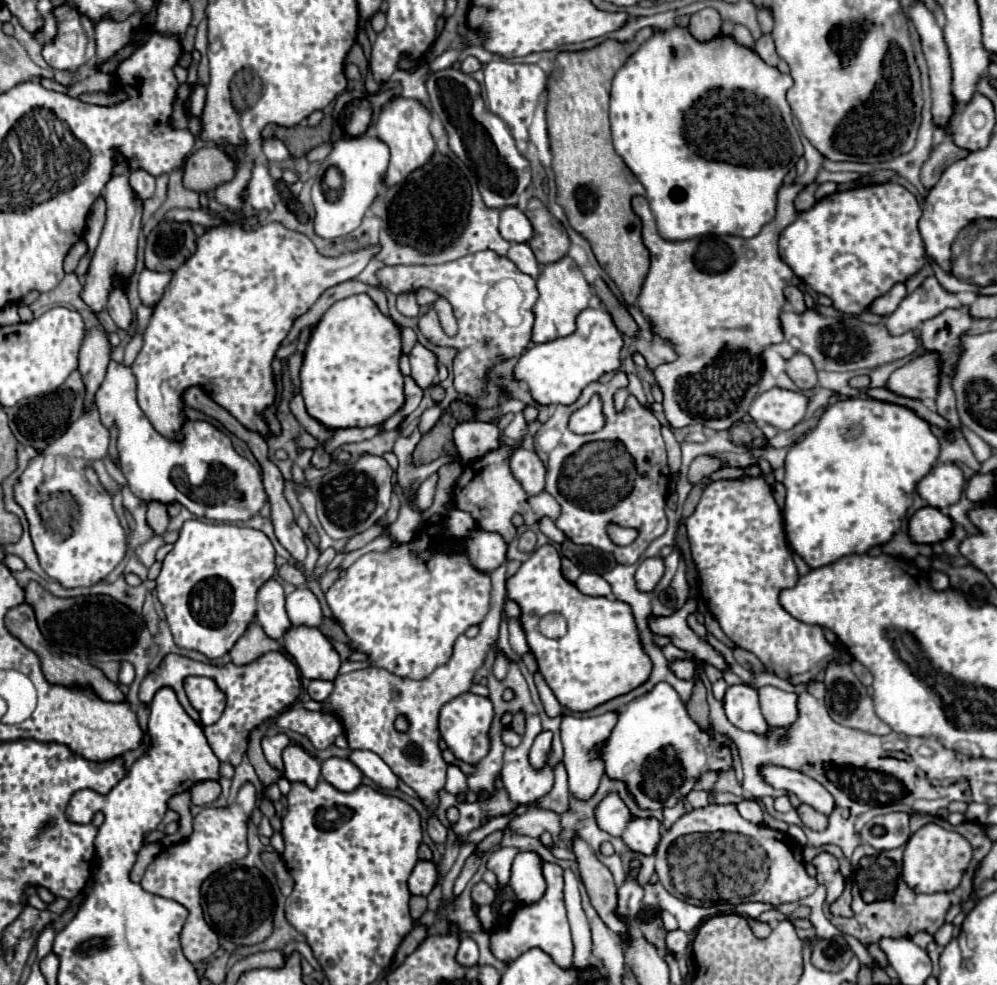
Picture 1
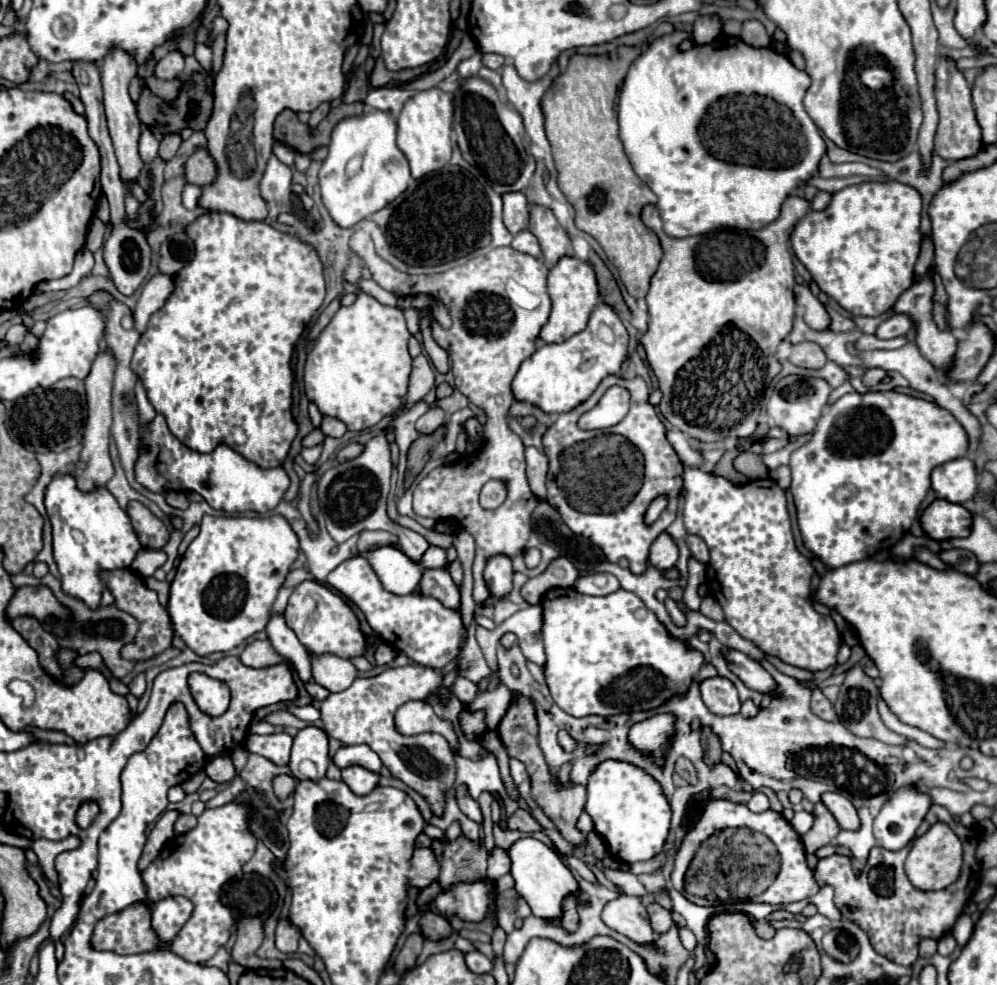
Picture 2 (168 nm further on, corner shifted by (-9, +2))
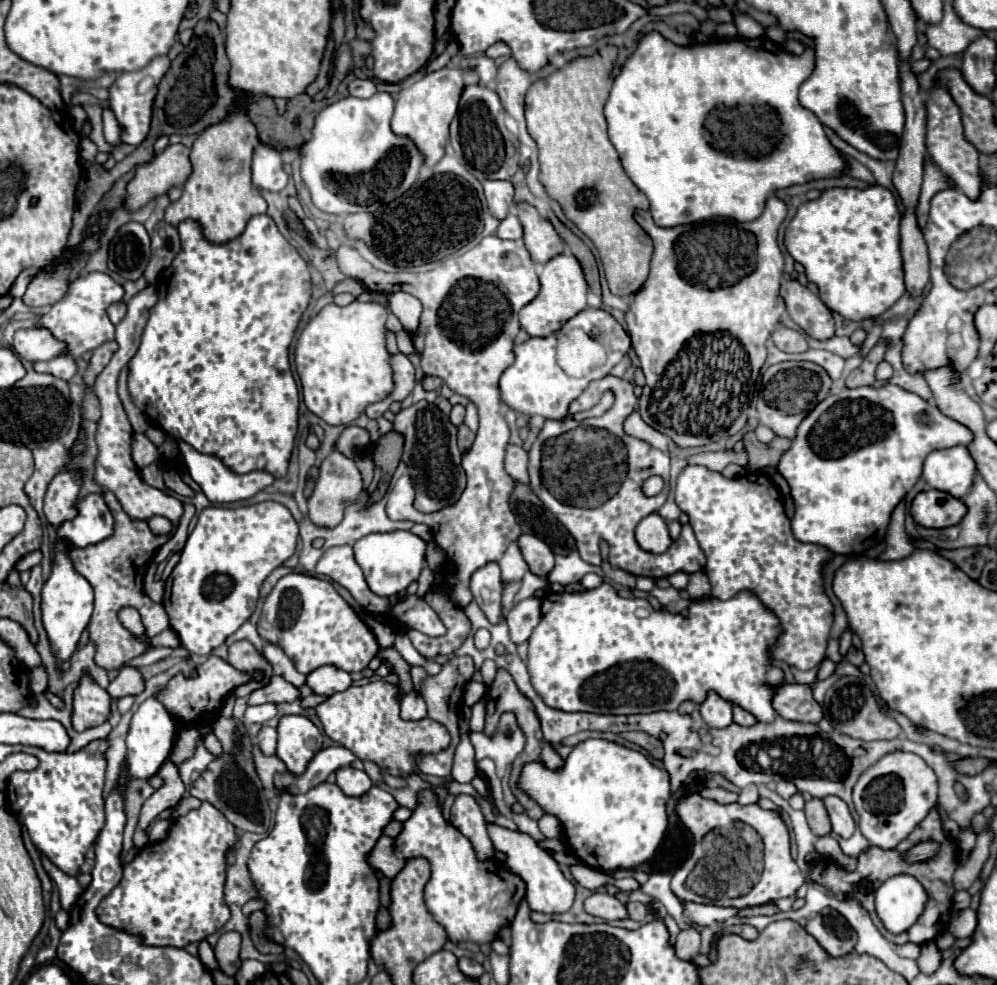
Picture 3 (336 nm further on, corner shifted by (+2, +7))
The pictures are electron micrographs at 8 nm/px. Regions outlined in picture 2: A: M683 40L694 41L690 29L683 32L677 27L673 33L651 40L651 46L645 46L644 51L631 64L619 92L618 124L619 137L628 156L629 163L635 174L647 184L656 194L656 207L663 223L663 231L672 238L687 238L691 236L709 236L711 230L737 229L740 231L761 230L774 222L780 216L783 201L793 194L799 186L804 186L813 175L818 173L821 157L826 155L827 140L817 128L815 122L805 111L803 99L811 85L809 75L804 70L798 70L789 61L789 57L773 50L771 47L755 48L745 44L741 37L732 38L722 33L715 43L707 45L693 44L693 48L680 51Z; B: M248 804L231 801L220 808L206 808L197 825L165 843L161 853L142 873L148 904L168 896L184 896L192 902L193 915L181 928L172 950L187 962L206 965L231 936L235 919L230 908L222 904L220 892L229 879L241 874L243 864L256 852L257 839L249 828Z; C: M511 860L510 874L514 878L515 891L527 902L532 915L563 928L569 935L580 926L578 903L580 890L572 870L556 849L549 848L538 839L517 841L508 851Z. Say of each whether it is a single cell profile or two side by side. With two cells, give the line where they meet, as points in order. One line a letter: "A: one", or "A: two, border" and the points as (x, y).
A: one
B: one
C: two, border (578, 896), (569, 893), (561, 901), (560, 913), (556, 917), (547, 920)

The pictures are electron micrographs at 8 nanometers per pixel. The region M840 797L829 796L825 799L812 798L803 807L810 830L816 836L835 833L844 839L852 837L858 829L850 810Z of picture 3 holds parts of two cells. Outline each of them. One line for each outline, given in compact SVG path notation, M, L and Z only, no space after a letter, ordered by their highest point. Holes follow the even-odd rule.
M836 796L825 797L823 803L831 821L832 832L844 839L852 837L858 826L848 809L848 804Z
M812 798L806 801L803 810L810 830L816 836L831 835L831 821L822 799Z

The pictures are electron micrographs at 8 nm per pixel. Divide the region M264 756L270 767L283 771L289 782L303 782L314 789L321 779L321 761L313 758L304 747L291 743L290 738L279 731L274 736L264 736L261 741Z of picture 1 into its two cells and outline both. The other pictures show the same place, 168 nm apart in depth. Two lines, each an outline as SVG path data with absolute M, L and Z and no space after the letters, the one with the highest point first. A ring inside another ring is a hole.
M279 731L279 733L274 734L274 736L265 735L261 743L264 756L266 760L268 760L270 767L276 768L278 771L283 771L282 752L286 746L291 744L290 738L288 738L286 733Z
M291 743L282 752L284 777L289 782L303 782L314 789L321 779L321 761L313 758L304 747Z

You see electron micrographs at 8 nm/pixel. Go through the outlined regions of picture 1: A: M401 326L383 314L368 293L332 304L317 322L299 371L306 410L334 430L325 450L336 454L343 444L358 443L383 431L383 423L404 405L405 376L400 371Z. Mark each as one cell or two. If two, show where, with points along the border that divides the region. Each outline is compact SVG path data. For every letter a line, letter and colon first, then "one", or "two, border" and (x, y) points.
A: two, border (382, 423), (365, 427), (341, 427), (334, 431)

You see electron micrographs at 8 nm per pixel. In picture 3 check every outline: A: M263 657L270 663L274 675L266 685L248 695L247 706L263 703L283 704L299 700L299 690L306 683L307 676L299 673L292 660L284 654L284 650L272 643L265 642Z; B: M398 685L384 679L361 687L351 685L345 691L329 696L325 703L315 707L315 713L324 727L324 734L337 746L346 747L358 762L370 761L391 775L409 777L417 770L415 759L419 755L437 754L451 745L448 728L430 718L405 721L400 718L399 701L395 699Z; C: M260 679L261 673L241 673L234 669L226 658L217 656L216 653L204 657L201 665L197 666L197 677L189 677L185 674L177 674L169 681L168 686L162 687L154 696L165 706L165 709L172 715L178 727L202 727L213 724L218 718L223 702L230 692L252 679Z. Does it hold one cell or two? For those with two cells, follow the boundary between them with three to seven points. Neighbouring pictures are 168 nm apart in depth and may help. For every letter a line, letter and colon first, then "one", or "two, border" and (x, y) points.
A: two, border (274, 675), (282, 676), (299, 689)
B: one
C: one

